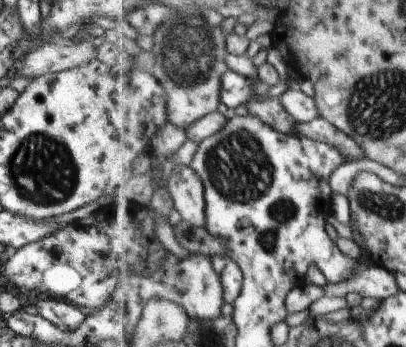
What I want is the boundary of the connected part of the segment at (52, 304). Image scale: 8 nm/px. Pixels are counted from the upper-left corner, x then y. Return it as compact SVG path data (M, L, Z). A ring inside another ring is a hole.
M56 298L38 299L34 304L40 316L57 327L68 328L68 331L79 327L87 317L87 312L74 307L67 301L56 300Z

